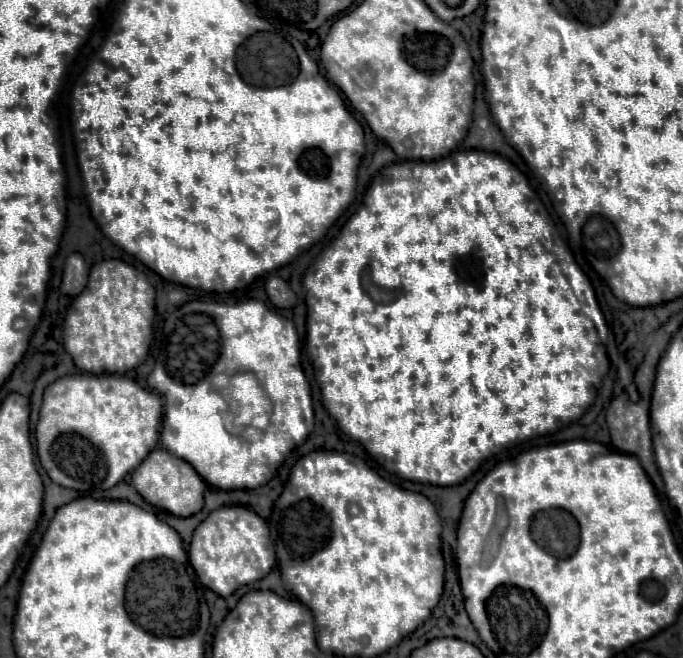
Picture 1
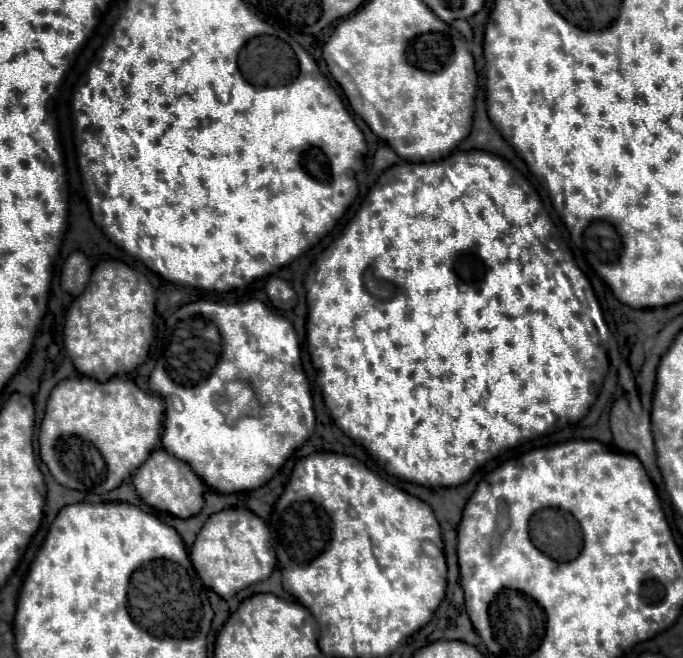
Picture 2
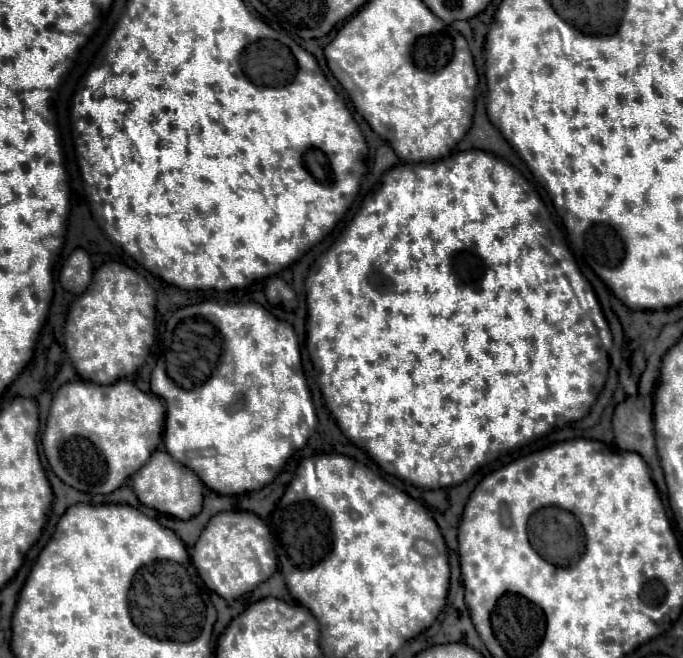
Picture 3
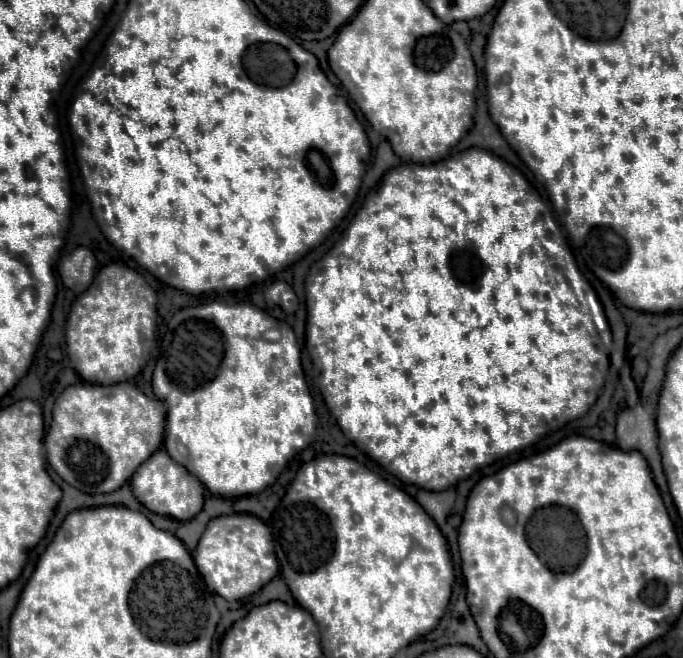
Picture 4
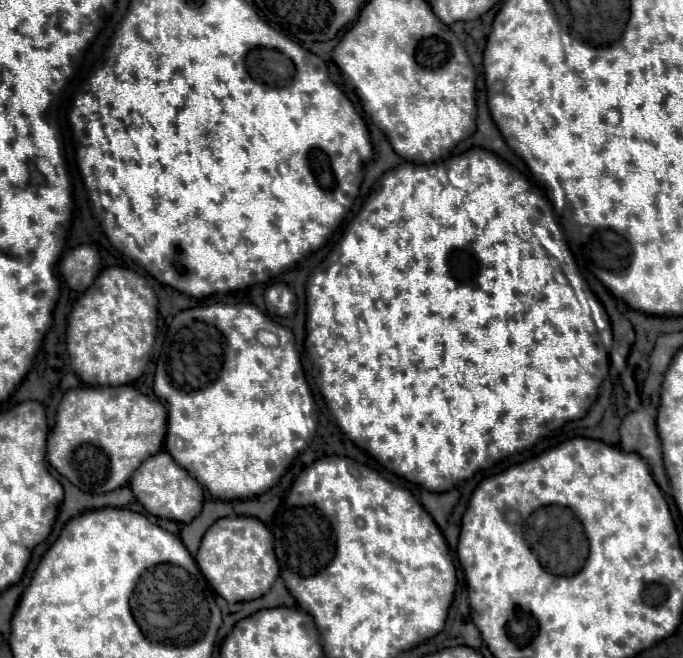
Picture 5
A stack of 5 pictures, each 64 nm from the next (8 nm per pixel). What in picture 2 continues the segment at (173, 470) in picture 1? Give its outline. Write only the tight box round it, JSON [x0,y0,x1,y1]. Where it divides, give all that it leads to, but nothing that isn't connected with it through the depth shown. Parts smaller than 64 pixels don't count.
[132,450,204,518]

